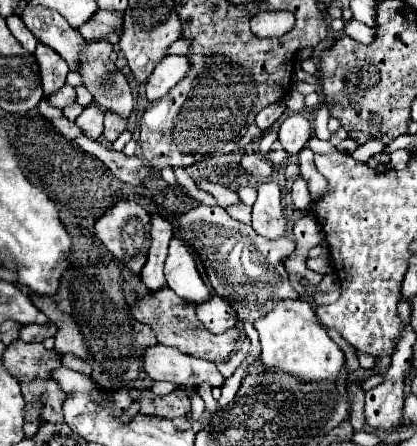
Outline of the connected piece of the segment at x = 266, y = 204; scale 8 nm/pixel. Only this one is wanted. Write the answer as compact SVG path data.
M264 181L258 187L258 199L252 207L252 227L256 233L278 239L286 231L286 219L280 205L280 187L274 181Z

